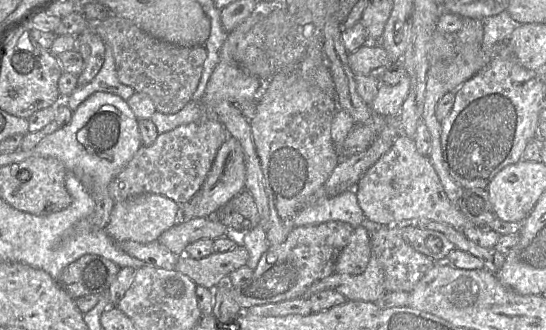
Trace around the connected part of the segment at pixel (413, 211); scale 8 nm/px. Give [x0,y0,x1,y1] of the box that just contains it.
[353,134,472,232]

